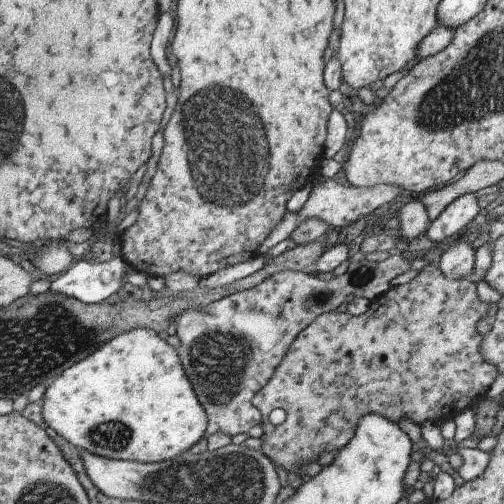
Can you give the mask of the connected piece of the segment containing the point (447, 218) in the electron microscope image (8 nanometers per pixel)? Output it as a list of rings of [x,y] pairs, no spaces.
[[[466,193],[452,200],[442,214],[430,221],[430,226],[426,230],[427,236],[434,244],[446,244],[448,238],[454,234],[464,231],[466,225],[474,220],[474,217],[483,212],[478,204],[476,193]]]

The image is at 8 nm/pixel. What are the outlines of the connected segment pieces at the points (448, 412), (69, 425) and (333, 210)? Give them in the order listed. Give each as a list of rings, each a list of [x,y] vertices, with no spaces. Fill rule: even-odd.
[[[426,265],[422,270],[418,270],[418,274],[410,282],[390,287],[384,294],[374,298],[369,302],[369,307],[366,312],[361,315],[355,316],[350,314],[347,310],[344,312],[331,312],[324,313],[319,316],[314,323],[311,323],[306,330],[299,335],[299,338],[294,342],[294,346],[290,349],[286,360],[282,363],[282,366],[278,368],[276,376],[272,378],[271,383],[268,384],[258,396],[256,396],[255,403],[260,407],[264,414],[264,434],[262,436],[264,446],[263,451],[278,465],[282,466],[288,473],[295,474],[298,470],[304,468],[304,464],[310,464],[310,462],[316,461],[316,458],[322,454],[322,452],[340,451],[340,448],[344,448],[348,442],[352,441],[356,433],[356,426],[358,426],[358,420],[362,416],[368,414],[380,414],[380,416],[386,416],[388,420],[392,420],[396,423],[400,422],[400,418],[410,418],[412,422],[416,424],[422,424],[426,420],[432,420],[432,422],[448,421],[451,417],[456,417],[460,412],[476,404],[480,398],[485,398],[494,379],[499,375],[496,366],[492,366],[489,362],[482,360],[482,354],[480,354],[480,344],[484,340],[484,335],[478,332],[478,324],[487,318],[488,305],[480,300],[478,293],[476,292],[476,283],[470,282],[470,280],[450,280],[446,278],[440,269],[436,265]],[[283,407],[287,413],[287,419],[284,423],[276,425],[270,416],[272,412],[277,408]]]
[[[149,328],[116,336],[88,360],[66,370],[60,380],[49,383],[44,396],[47,425],[81,450],[108,458],[161,463],[186,454],[200,440],[207,438],[211,421],[178,352],[179,349]]]
[[[316,176],[316,184],[312,184],[312,190],[310,190],[309,198],[297,212],[292,212],[288,210],[284,222],[272,230],[272,236],[270,240],[263,244],[262,253],[268,254],[272,252],[272,248],[276,248],[280,242],[288,240],[292,236],[292,232],[296,230],[303,222],[310,220],[310,218],[318,218],[326,224],[333,225],[335,228],[341,229],[356,220],[368,216],[368,214],[373,214],[374,210],[379,206],[384,206],[384,204],[391,202],[394,199],[398,199],[398,194],[402,192],[400,186],[394,186],[394,184],[378,184],[373,187],[362,187],[356,188],[355,186],[344,186],[344,184],[338,184],[338,182],[333,181],[330,177],[324,178],[322,176]]]

